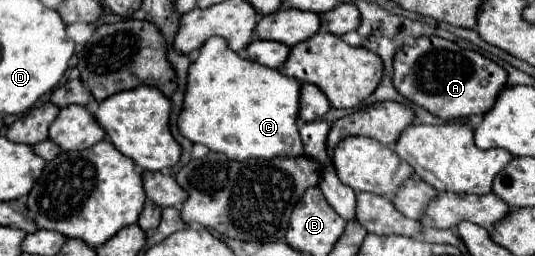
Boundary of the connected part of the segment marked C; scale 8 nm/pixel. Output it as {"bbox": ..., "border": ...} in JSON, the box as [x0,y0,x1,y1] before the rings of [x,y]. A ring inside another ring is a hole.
{"bbox":[178,37,302,161],"border":[[[210,37],[198,59],[190,65],[188,71],[188,89],[184,97],[184,109],[178,117],[178,127],[184,137],[192,143],[204,143],[214,153],[224,153],[234,161],[254,159],[274,159],[274,157],[298,157],[302,155],[302,141],[296,127],[300,111],[300,81],[284,77],[278,69],[264,67],[252,59],[236,55],[228,49],[226,41],[220,37]]]}

